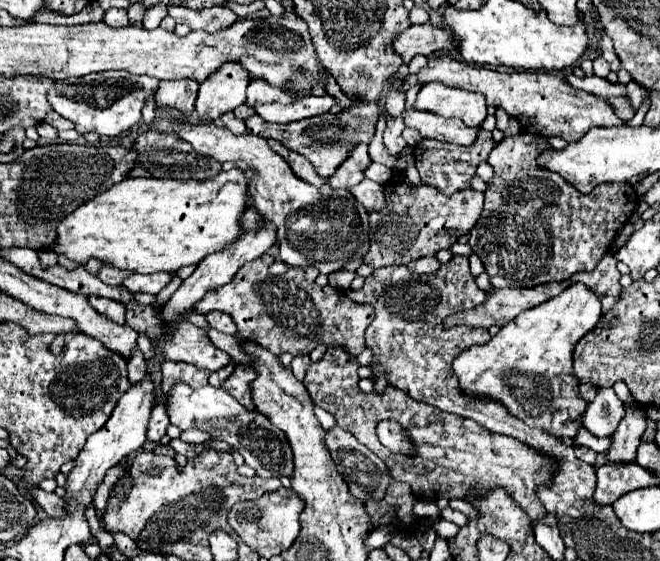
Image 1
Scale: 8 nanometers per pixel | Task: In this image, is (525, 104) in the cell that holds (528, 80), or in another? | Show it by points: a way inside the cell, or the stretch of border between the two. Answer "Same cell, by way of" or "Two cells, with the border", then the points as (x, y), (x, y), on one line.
Same cell, by way of (518, 92)

